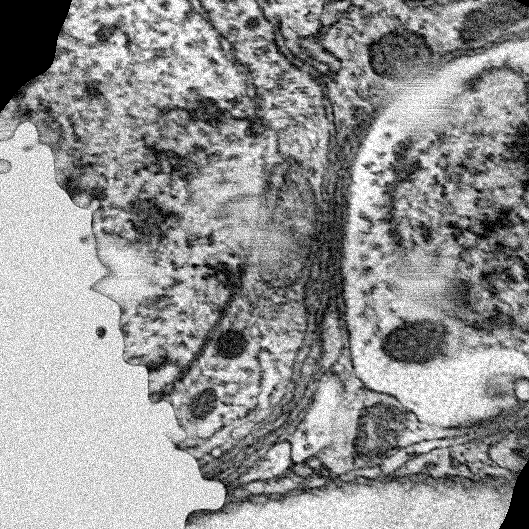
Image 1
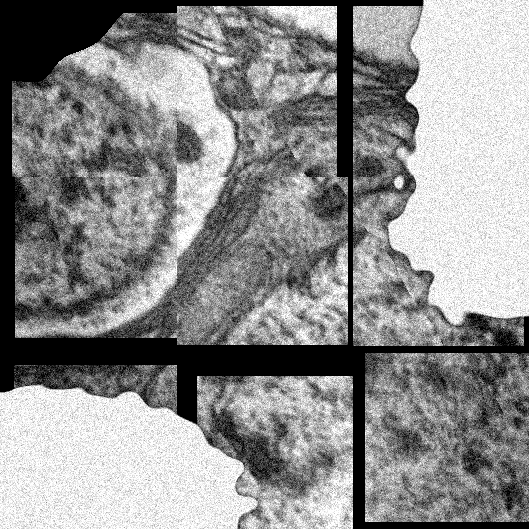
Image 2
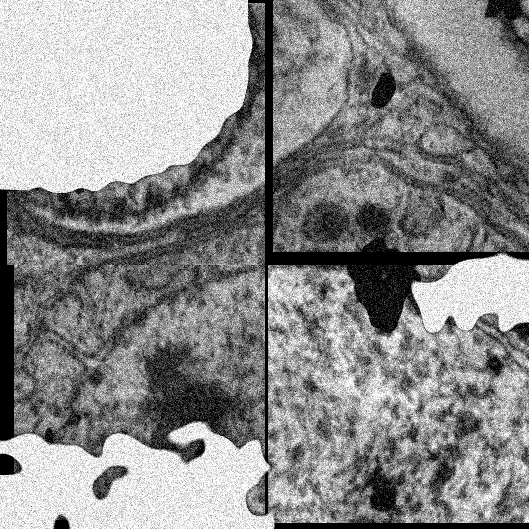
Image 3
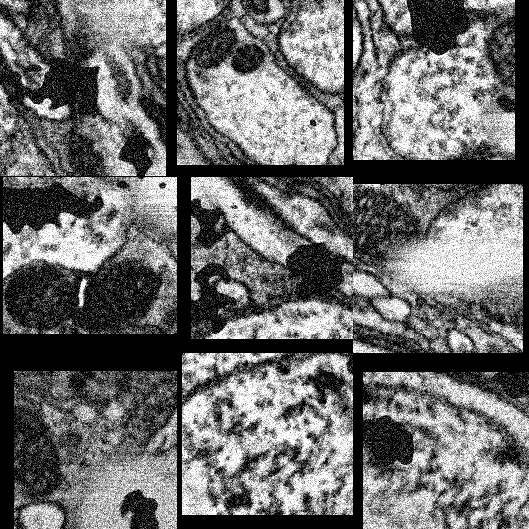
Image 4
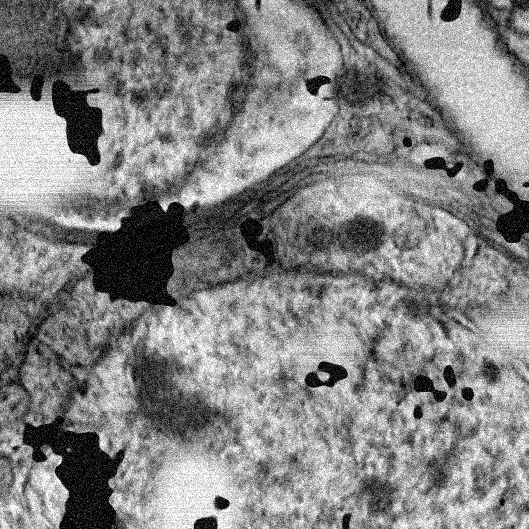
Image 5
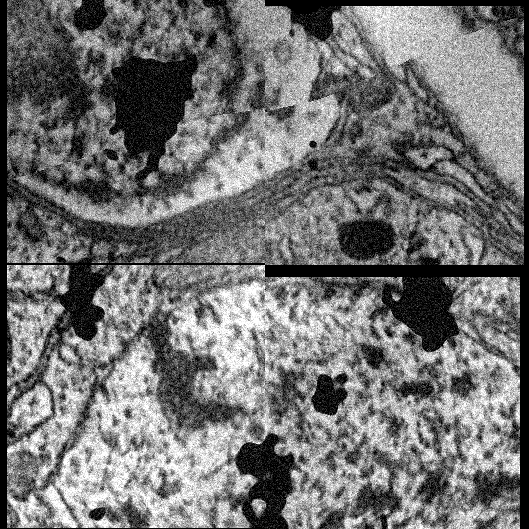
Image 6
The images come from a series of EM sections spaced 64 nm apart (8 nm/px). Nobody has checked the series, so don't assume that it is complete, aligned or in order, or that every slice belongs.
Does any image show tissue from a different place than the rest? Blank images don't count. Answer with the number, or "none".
4

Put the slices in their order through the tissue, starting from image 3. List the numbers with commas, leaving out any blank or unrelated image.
3, 5, 6, 2, 1

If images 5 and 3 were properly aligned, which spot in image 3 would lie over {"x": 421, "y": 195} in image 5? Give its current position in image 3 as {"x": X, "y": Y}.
{"x": 429, "y": 182}

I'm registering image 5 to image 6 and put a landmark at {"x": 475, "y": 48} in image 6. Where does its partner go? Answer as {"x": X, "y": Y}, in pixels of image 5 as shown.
{"x": 468, "y": 46}

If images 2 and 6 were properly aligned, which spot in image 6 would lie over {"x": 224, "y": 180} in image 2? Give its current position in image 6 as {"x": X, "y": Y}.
{"x": 282, "y": 166}

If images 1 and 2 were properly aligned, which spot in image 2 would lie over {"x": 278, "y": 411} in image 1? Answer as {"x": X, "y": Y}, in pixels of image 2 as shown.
{"x": 305, "y": 124}

